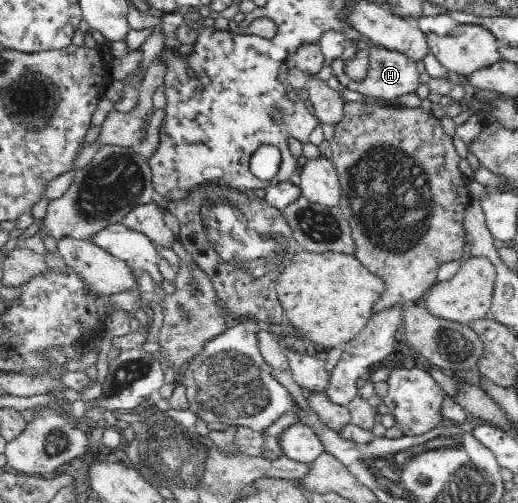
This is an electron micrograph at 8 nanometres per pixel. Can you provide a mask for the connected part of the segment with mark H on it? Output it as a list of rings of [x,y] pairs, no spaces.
[[[372,44],[367,48],[370,52],[370,72],[369,77],[360,84],[354,84],[354,82],[350,82],[350,79],[346,78],[343,66],[344,60],[338,58],[332,61],[333,76],[338,79],[342,89],[350,90],[363,96],[378,97],[386,100],[394,100],[402,95],[416,93],[421,81],[415,61],[412,58],[405,53],[388,49],[380,44]]]

